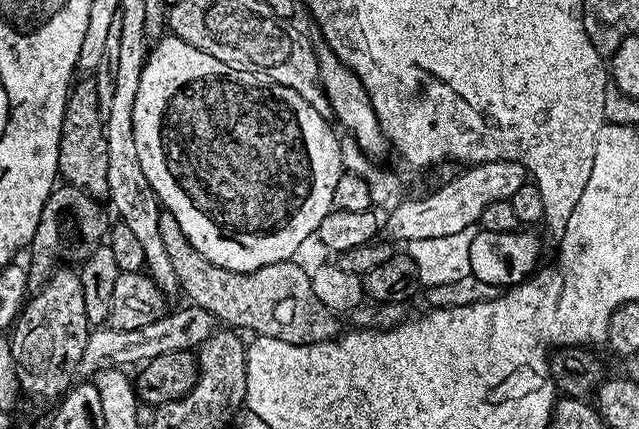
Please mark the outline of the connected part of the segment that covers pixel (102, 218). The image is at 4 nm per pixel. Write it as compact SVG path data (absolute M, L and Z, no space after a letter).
M57 185L52 188L50 197L42 209L42 217L38 221L38 229L34 229L34 237L30 244L32 260L27 260L29 288L39 289L47 283L63 259L76 259L87 256L90 243L84 239L100 241L107 236L110 230L108 223L109 212L100 208L99 198L87 195L82 189Z

